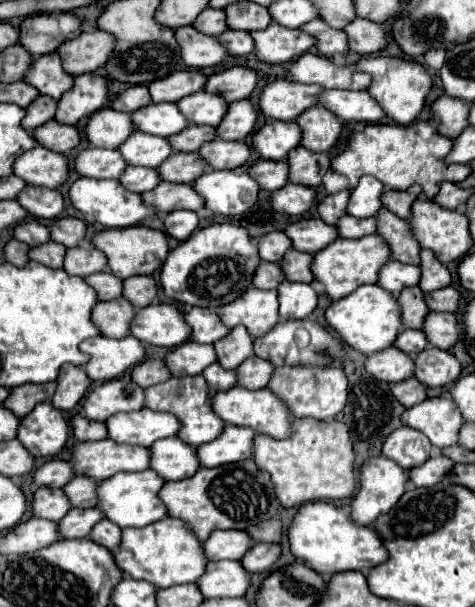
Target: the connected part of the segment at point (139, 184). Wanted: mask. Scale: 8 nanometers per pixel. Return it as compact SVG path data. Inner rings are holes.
M126 166L126 170L120 174L118 180L120 184L124 184L124 188L136 194L154 190L160 184L160 178L156 176L154 168L138 168L138 166Z

